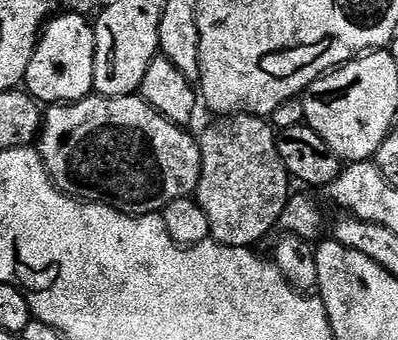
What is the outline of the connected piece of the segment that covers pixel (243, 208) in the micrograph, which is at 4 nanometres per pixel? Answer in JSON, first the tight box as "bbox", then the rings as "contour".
{"bbox":[195,113,291,249],"contour":[[[234,113],[214,121],[199,137],[201,174],[195,200],[207,214],[212,240],[248,249],[278,228],[291,196],[291,178],[283,159],[279,159],[277,133],[266,118]]]}

